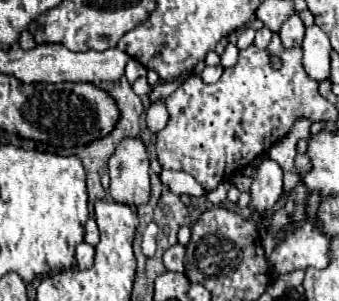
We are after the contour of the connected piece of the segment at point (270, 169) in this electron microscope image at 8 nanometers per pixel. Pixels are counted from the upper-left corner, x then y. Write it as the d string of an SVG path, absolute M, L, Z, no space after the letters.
M272 159L262 161L260 169L256 171L254 183L250 187L252 189L250 205L254 207L254 211L264 213L278 201L278 197L282 195L282 177L284 177L284 171L276 161Z

